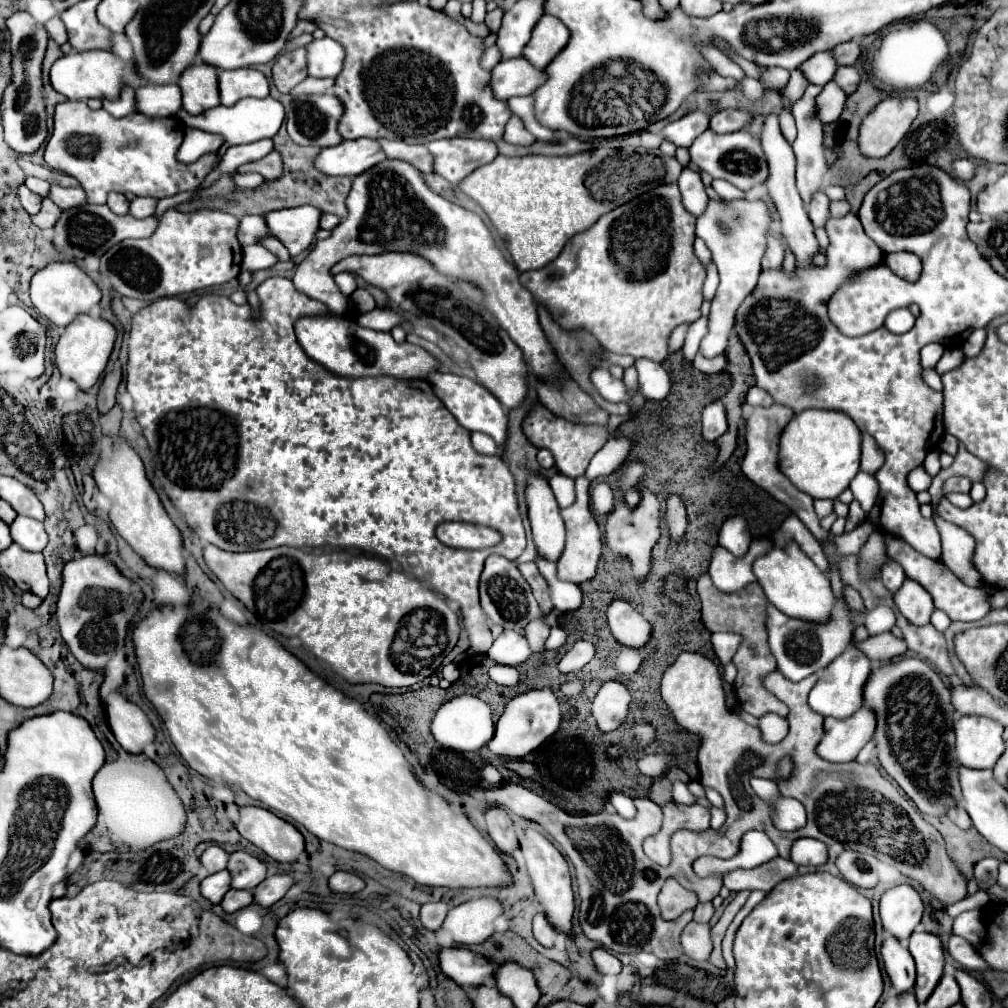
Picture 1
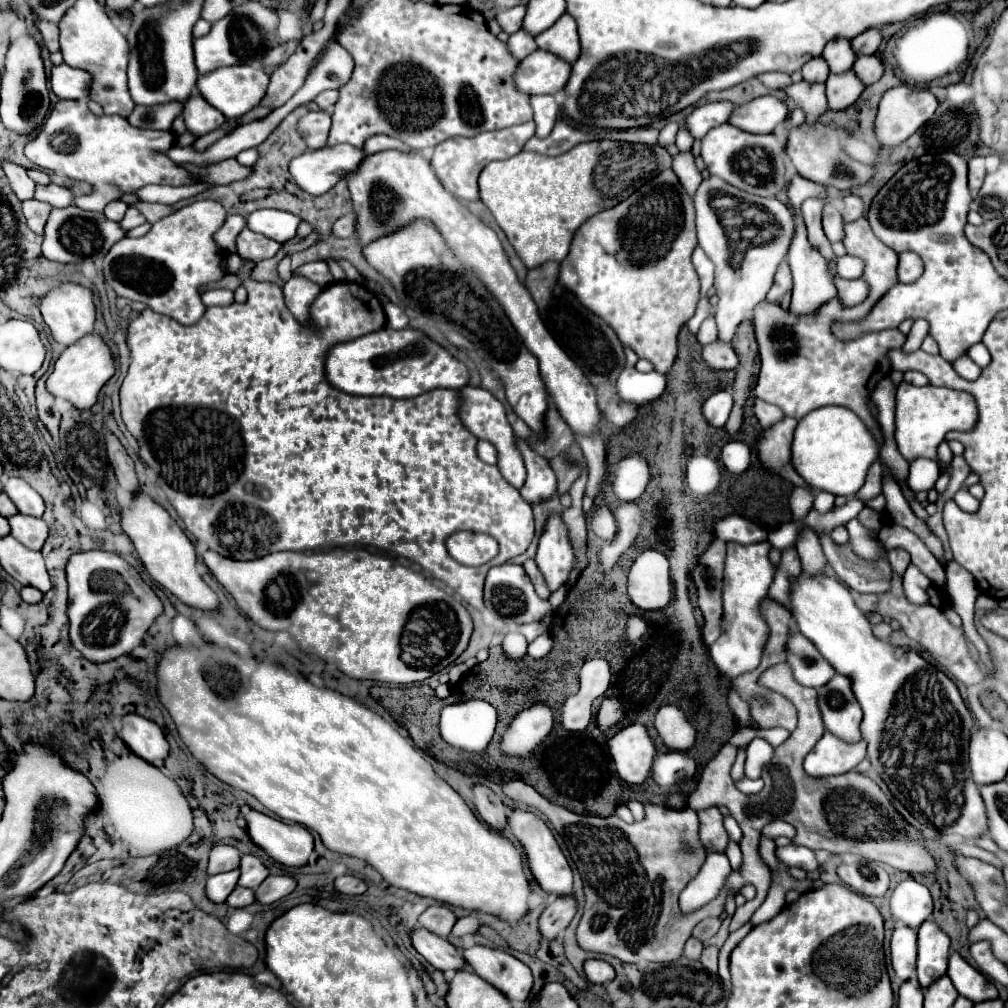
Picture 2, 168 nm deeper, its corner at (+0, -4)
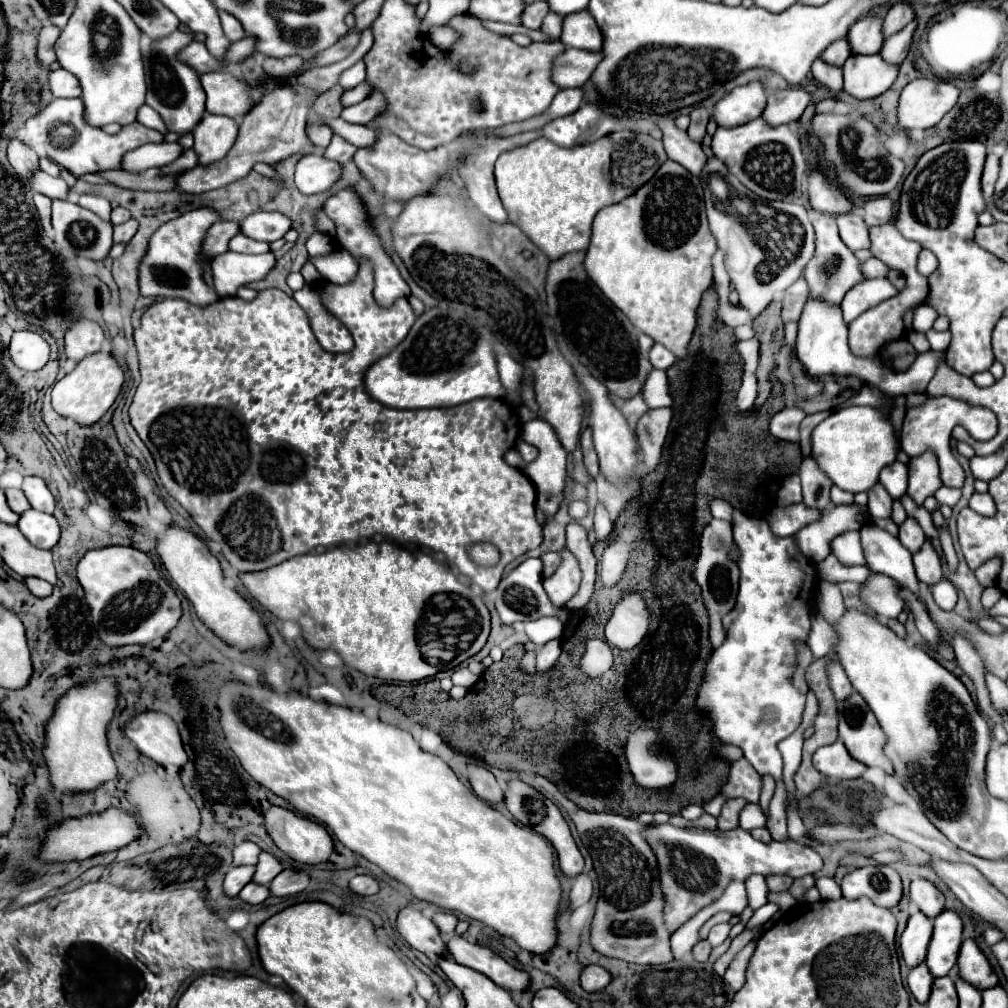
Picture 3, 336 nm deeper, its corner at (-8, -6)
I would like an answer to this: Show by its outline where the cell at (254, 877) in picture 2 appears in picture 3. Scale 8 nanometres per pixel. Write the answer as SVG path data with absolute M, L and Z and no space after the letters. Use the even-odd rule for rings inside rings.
M260 853L260 859L258 859L258 865L256 865L256 873L254 873L254 883L260 883L260 885L268 885L278 873L282 871L282 865L276 861L274 855L270 853Z

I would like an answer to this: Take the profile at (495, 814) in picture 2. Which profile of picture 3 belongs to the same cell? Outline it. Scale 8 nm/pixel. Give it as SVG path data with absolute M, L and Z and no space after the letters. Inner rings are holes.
M470 765L468 767L468 775L470 775L470 785L472 785L472 791L484 799L486 803L492 803L492 805L498 805L504 801L504 793L496 781L496 777L486 769L486 767L480 767L480 765Z

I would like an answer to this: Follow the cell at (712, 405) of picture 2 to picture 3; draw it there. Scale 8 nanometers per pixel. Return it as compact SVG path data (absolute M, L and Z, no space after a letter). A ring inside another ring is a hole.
M748 375L748 377L742 377L742 387L738 389L738 395L736 395L736 409L738 411L748 411L752 407L756 399L756 377L754 375Z

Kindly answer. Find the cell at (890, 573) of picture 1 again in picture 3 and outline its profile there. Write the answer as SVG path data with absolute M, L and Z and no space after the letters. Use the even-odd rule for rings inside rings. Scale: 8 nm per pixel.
M908 517L908 519L900 525L900 535L898 535L898 539L900 539L900 543L902 543L904 547L908 547L910 553L920 551L920 547L926 543L926 535L922 533L918 521L912 519L912 517Z

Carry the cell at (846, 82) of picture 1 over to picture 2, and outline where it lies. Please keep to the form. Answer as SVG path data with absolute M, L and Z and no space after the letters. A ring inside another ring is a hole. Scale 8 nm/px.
M858 55L856 65L852 69L858 73L858 77L862 77L866 85L872 85L882 77L884 63L878 55Z

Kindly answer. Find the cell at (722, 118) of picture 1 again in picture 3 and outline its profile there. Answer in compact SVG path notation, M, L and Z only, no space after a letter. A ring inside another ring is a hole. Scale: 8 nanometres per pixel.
M804 89L772 91L768 95L768 103L762 119L774 127L794 123L802 117L808 103L810 103L810 93L806 93Z

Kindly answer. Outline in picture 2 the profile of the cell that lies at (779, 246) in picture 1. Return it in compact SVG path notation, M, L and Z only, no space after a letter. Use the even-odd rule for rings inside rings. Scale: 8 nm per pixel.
M782 263L776 277L774 277L774 285L768 293L768 301L782 301L782 297L792 289L792 275L790 275L790 267L788 263Z

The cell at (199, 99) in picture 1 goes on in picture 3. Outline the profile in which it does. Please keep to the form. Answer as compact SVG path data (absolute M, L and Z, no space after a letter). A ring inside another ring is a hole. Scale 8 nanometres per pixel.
M204 115L204 119L198 123L194 135L194 149L200 157L200 163L212 163L222 159L228 149L232 147L236 135L238 135L238 123L228 117L218 115Z

